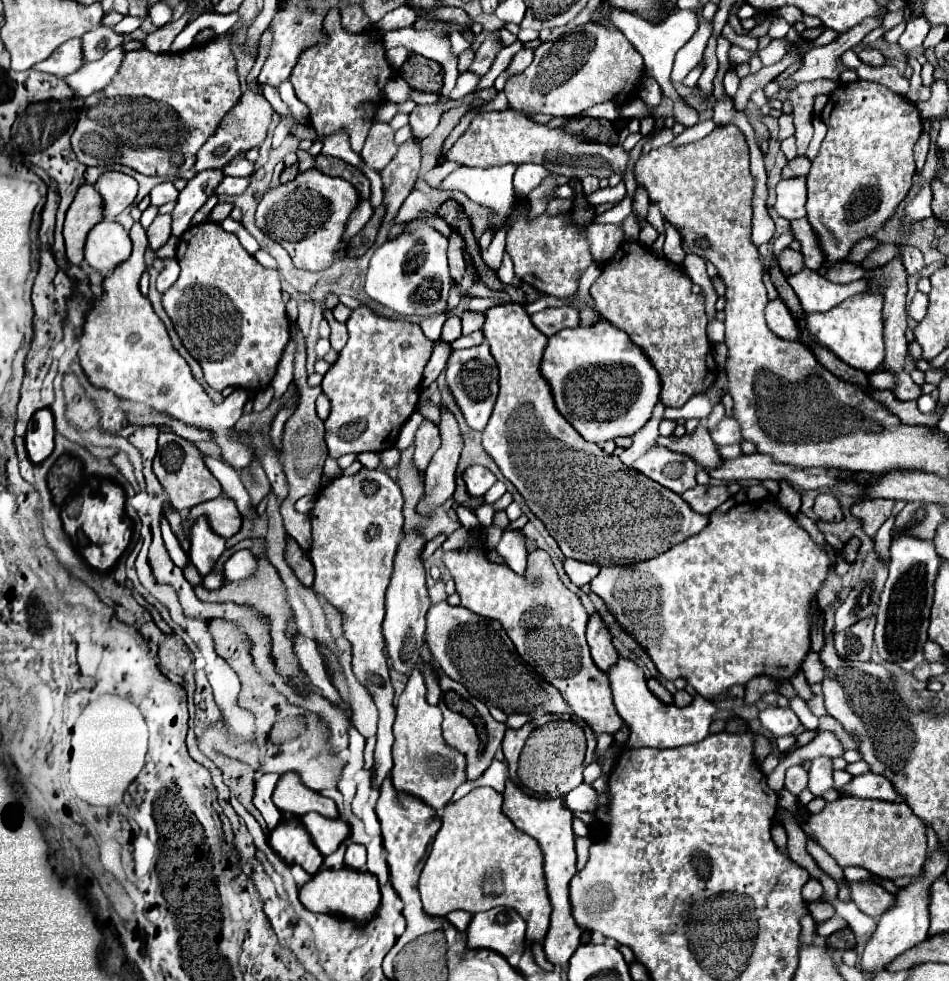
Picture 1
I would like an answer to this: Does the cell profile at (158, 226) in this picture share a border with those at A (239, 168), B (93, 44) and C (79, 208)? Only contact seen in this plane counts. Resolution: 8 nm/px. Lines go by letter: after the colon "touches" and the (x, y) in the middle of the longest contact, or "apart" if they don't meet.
A: apart
B: apart
C: apart

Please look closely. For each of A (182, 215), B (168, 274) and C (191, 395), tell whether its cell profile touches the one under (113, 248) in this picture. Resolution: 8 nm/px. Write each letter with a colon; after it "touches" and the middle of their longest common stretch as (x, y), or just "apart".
A: apart
B: apart
C: touches (131, 250)

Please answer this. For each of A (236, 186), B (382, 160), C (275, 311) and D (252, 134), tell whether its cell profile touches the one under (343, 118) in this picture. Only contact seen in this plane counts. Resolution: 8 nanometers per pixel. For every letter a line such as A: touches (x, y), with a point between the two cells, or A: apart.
A: apart
B: touches (366, 137)
C: apart
D: apart

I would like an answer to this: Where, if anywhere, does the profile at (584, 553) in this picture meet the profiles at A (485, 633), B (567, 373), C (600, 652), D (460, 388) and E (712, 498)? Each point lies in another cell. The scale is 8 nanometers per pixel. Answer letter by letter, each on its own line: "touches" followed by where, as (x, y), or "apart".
A: apart
B: touches (554, 402)
C: apart
D: touches (497, 383)
E: touches (692, 508)

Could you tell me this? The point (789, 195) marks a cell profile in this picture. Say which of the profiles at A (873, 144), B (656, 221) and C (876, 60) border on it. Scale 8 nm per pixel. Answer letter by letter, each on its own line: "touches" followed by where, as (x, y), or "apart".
A: touches (806, 197)
B: apart
C: apart

